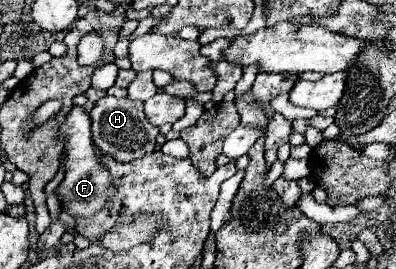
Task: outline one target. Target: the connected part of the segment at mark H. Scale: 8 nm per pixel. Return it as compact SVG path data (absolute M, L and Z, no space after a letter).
M105 95L99 101L95 101L91 111L91 121L93 121L93 143L105 155L117 161L135 161L155 149L155 137L159 129L147 121L143 113L143 101L133 101L127 97L117 99L117 97Z

